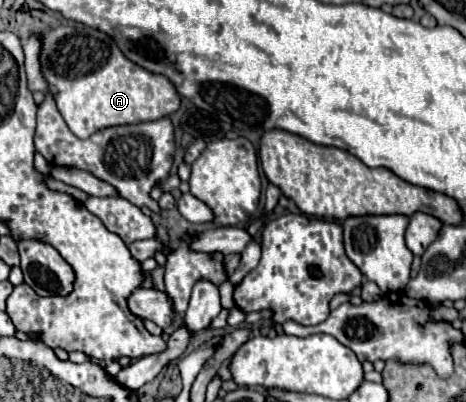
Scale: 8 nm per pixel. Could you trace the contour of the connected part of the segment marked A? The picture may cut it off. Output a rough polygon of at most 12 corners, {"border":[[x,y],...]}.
{"border":[[85,25],[45,33],[41,67],[79,139],[169,117],[175,85]]}

